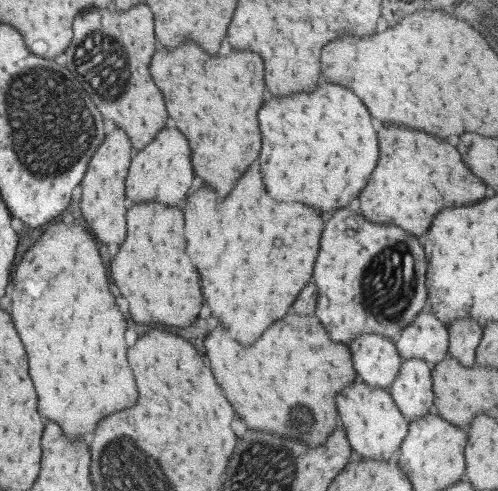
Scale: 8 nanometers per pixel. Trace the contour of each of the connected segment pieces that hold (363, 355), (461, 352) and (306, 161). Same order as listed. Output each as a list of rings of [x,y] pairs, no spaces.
[[[371,332],[357,336],[349,349],[358,379],[390,393],[403,363],[395,340]]]
[[[459,318],[451,322],[449,330],[449,354],[462,366],[472,366],[476,356],[476,346],[482,338],[482,328],[470,318]]]
[[[320,84],[312,94],[296,94],[288,98],[268,100],[260,108],[258,120],[262,130],[260,170],[264,174],[266,190],[274,200],[288,204],[308,204],[322,214],[334,212],[338,208],[348,206],[352,198],[360,196],[372,170],[378,164],[378,136],[372,126],[370,114],[360,102],[360,98],[344,86]]]

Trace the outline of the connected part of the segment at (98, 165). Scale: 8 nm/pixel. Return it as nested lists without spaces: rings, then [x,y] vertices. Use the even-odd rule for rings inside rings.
[[[116,128],[112,134],[106,136],[104,144],[92,156],[88,164],[88,172],[82,180],[82,198],[80,212],[82,212],[88,228],[92,234],[104,244],[120,246],[126,236],[126,196],[124,196],[124,182],[128,176],[132,160],[132,144],[124,130]]]

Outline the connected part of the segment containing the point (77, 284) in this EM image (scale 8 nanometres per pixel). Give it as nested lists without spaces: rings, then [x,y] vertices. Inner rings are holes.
[[[52,222],[24,254],[12,282],[12,320],[28,352],[44,418],[62,426],[70,440],[78,440],[94,432],[102,418],[138,402],[126,358],[126,320],[108,292],[106,266],[92,234],[78,223]]]

